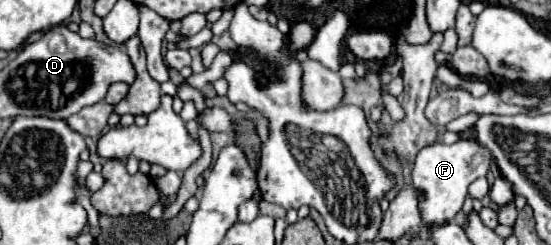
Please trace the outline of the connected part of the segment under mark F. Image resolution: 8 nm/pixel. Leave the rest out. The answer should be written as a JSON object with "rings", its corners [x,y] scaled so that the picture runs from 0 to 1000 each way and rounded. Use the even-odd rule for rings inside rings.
{"rings":[[[837,567],[822,592],[808,592],[800,576],[768,600],[753,657],[750,657],[750,698],[746,698],[746,747],[760,780],[760,878],[768,927],[793,927],[804,918],[811,894],[822,894],[848,796],[848,763],[869,731],[880,722],[887,698],[887,673],[895,657],[895,633],[884,600],[869,592],[866,576]]]}

